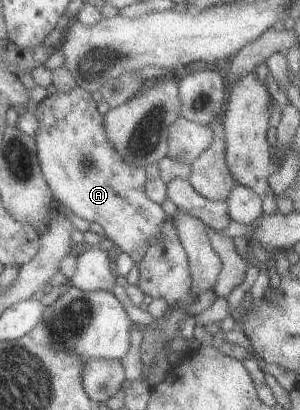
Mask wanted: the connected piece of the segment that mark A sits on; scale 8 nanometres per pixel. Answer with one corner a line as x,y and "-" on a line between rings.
73,86
67,93
54,92
48,95
39,102
39,105
35,107
32,114
37,118
37,129
32,135
34,139
35,149
37,151
36,158
38,159
38,164
40,167
40,172
42,173
43,179
50,189
52,194
52,199
55,203
64,205
74,216
79,219
85,220
88,223
95,222
97,225
101,226
101,229
107,235
107,238
111,241
113,246
119,247
120,251
127,253
130,259
136,264
141,256
147,251
147,248
160,236
160,225
166,219
166,215
163,213
163,209
159,204
153,203
144,194
144,183
146,182
146,177
144,176
144,168
133,167
127,165
124,160
120,158
120,155
112,148
112,145
107,141
103,131
102,114
97,112
95,108
95,102
91,98
91,93
85,91
79,86

